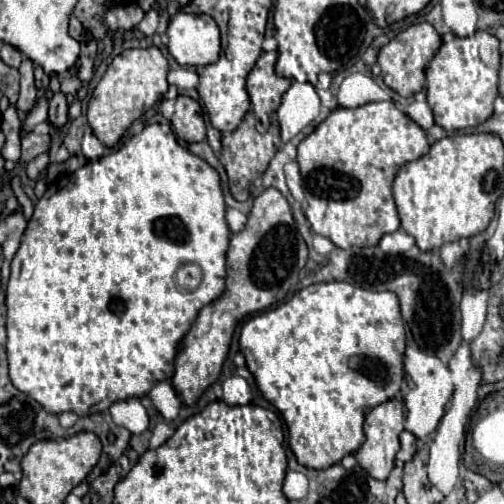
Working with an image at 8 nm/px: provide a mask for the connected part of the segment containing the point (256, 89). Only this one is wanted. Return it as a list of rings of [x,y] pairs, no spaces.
[[[277,51],[263,53],[247,77],[247,93],[251,97],[253,111],[261,122],[277,111],[283,93],[291,87],[289,79],[275,73],[275,61]]]

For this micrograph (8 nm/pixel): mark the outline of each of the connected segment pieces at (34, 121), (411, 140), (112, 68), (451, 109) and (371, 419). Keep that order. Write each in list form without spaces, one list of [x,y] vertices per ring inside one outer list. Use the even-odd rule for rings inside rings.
[[[41,97],[41,99],[37,99],[35,107],[27,113],[27,123],[25,123],[25,131],[23,133],[33,131],[33,127],[43,123],[45,119],[47,119],[47,97]]]
[[[393,101],[367,103],[357,109],[335,109],[305,141],[301,141],[297,153],[297,163],[305,181],[305,197],[309,203],[305,215],[311,223],[311,229],[331,239],[341,249],[349,249],[353,245],[377,245],[385,233],[399,229],[399,215],[391,195],[391,185],[399,167],[423,157],[427,151],[427,133],[409,115],[399,111]]]
[[[157,47],[127,49],[111,61],[103,79],[95,87],[87,109],[89,125],[105,147],[115,147],[129,125],[167,93],[167,71],[169,63]]]
[[[477,31],[471,37],[445,41],[427,67],[427,103],[433,109],[435,123],[445,131],[477,127],[493,115],[499,75],[499,41],[489,31]]]
[[[391,399],[381,403],[365,417],[365,443],[355,453],[357,463],[371,477],[383,481],[395,467],[395,453],[399,451],[399,433],[403,431],[405,407],[401,401]]]

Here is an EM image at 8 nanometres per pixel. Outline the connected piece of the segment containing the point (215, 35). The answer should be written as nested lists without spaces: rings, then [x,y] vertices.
[[[179,11],[169,21],[167,49],[179,65],[205,67],[219,59],[219,27],[209,15]]]

